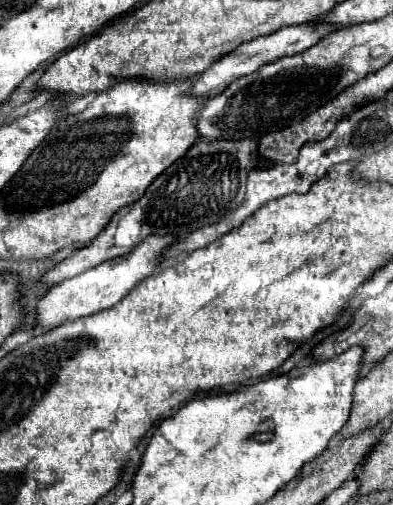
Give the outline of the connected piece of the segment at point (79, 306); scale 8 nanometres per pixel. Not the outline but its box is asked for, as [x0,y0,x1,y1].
[35,235,175,331]

